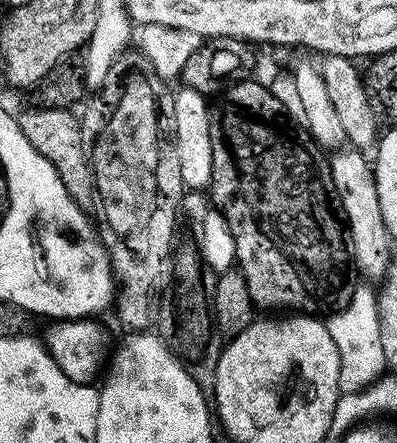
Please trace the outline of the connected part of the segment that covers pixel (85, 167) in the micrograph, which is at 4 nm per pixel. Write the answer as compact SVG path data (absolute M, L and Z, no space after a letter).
M37 105L34 111L18 114L16 120L23 137L27 137L27 141L31 141L31 145L39 153L43 153L43 157L47 157L51 165L55 165L55 173L59 173L73 200L81 207L88 208L89 202L94 202L95 199L93 168L87 154L87 139L85 143L84 137L81 136L81 123L73 114L72 110L64 107Z

